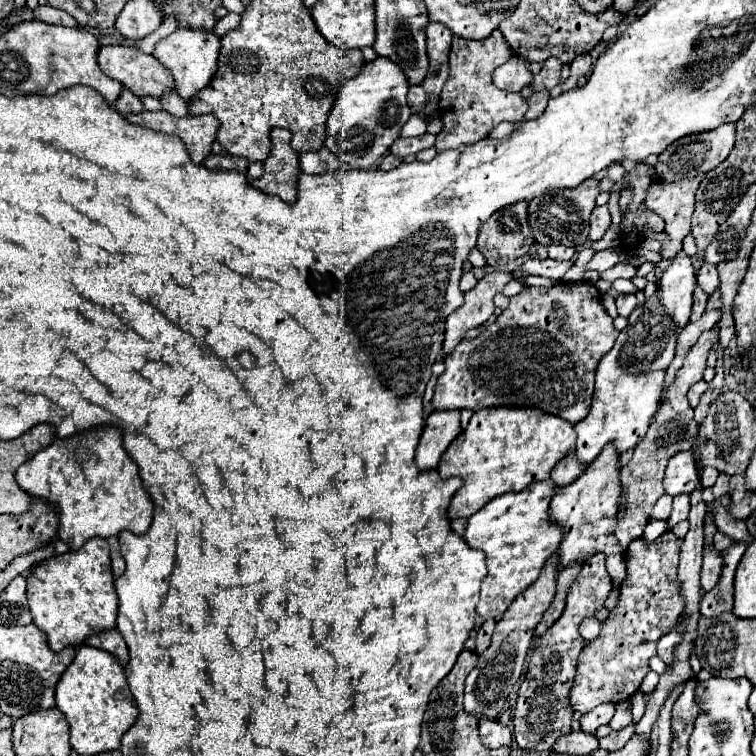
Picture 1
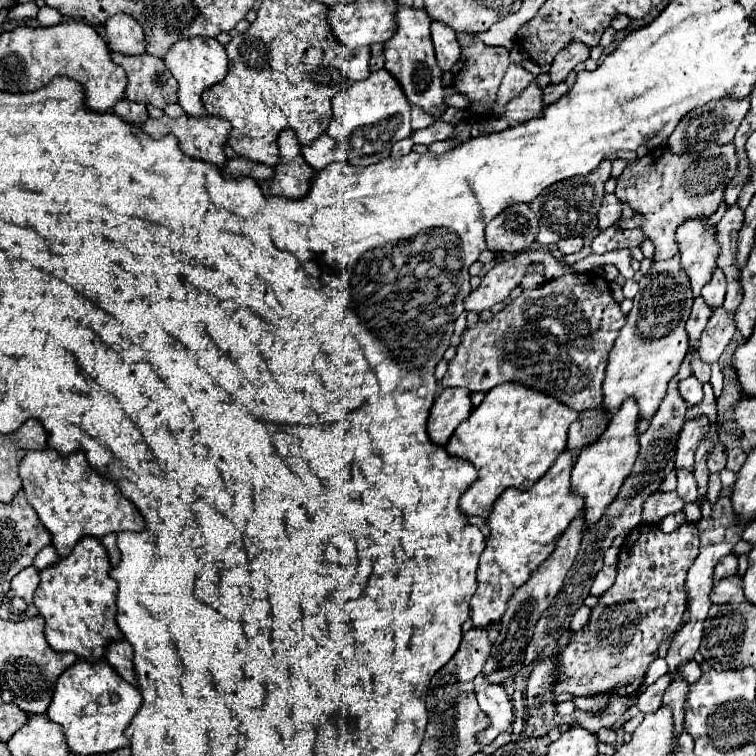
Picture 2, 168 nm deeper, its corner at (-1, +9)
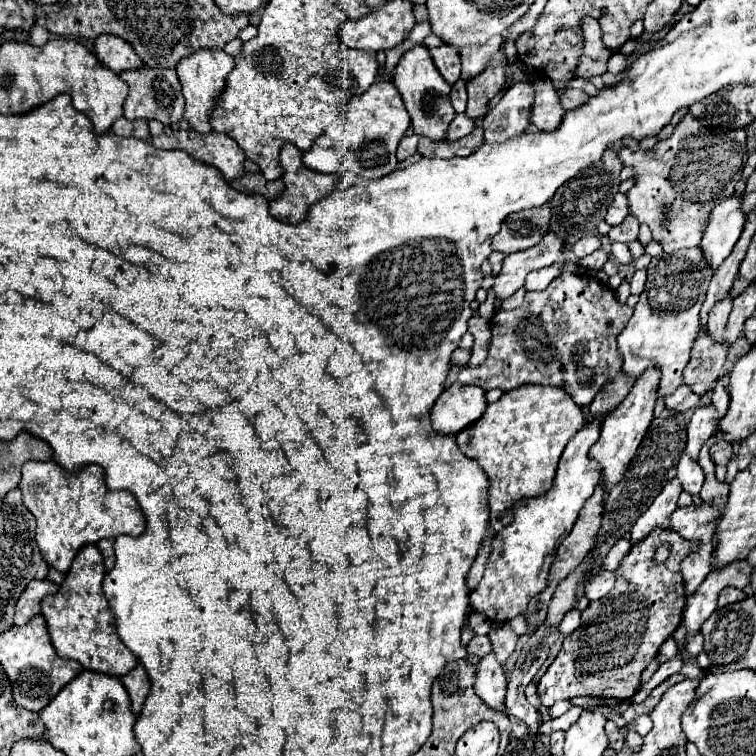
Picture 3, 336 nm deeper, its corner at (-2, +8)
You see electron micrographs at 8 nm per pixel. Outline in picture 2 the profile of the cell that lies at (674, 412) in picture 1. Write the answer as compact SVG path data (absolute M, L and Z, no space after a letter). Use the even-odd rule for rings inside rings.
M724 307L714 309L714 313L700 337L700 347L698 347L700 361L704 361L704 363L718 361L722 351L728 347L734 331L736 331L734 313L726 311Z

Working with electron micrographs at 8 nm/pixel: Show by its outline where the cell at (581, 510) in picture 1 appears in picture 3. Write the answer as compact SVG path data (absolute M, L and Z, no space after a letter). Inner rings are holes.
M647 368L635 382L635 386L631 388L631 392L625 396L625 400L605 416L603 426L601 426L601 438L591 446L589 456L595 458L601 466L603 466L603 484L607 490L611 490L611 486L615 486L615 482L619 482L619 478L623 478L629 462L633 460L651 420L653 420L653 410L655 410L655 402L659 398L657 390L659 390L659 380L661 380L661 370L657 368Z

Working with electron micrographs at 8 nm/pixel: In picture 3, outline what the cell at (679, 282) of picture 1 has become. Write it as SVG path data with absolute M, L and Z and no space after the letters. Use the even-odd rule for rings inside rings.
M725 196L723 202L717 202L715 210L711 212L711 220L705 228L703 240L699 244L703 254L707 254L711 266L715 266L715 270L731 254L745 228L747 214L741 210L741 200L743 196Z

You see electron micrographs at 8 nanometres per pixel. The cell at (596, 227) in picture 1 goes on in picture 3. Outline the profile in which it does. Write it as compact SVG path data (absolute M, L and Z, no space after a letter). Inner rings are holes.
M617 194L617 196L615 196L615 200L613 200L613 204L611 204L611 206L609 206L609 210L607 210L605 222L607 222L609 226L617 226L617 224L621 224L621 222L625 220L627 212L629 212L627 196L625 196L625 194Z

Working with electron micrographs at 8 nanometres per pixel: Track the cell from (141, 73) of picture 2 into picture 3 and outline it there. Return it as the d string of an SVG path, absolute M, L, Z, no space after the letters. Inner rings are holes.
M139 68L119 76L129 86L129 94L123 104L123 116L127 120L159 120L163 126L175 126L183 118L185 98L181 92L179 78L175 70L151 70Z

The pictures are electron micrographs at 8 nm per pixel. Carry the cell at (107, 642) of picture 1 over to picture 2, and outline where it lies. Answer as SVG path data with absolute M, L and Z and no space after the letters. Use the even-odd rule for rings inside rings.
M118 639L118 641L110 641L106 645L106 653L104 653L106 661L118 671L118 675L136 685L136 677L134 677L134 667L132 667L132 647L126 639Z

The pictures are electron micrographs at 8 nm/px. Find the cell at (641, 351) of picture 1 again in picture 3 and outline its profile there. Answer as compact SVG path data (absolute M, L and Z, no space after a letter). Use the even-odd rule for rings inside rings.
M699 246L661 254L653 258L647 268L645 290L639 296L631 322L619 334L617 342L623 354L623 370L627 374L639 376L649 366L663 372L659 396L667 396L683 384L683 370L691 360L691 348L699 334L699 310L705 302L711 278L713 270Z

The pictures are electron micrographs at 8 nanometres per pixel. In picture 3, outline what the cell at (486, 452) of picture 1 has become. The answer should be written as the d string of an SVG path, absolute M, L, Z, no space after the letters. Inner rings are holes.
M527 384L505 392L477 422L457 434L461 452L477 460L491 480L497 478L497 488L489 490L489 524L495 532L513 522L511 510L517 500L545 494L551 488L563 448L583 426L583 410L563 388Z

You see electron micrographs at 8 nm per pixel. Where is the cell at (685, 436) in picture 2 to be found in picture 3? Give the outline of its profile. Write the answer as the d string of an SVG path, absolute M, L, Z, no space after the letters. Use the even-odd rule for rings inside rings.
M713 404L699 406L695 410L695 414L691 416L687 424L687 448L685 450L691 458L697 460L701 446L715 434L717 422L719 422L719 412L715 410Z

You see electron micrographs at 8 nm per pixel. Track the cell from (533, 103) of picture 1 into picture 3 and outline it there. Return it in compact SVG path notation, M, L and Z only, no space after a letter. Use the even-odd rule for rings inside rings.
M569 90L567 94L561 96L561 106L565 110L575 110L577 106L583 106L589 100L589 96L583 90Z

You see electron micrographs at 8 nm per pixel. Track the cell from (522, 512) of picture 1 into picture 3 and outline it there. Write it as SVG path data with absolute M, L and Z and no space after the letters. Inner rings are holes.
M599 416L591 418L571 440L569 446L563 450L559 470L553 482L553 488L541 496L527 498L517 502L513 508L515 522L503 528L491 542L491 554L485 564L485 574L477 586L469 594L473 610L485 614L493 622L509 622L511 618L525 612L529 600L547 588L549 568L557 554L559 538L573 528L579 510L583 508L585 500L593 494L595 486L601 480L599 462L589 458L589 448L599 440L601 432Z

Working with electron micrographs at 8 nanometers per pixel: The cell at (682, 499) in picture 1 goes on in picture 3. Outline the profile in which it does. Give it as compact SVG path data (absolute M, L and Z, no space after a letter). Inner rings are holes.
M683 454L677 466L677 478L683 484L683 490L689 494L699 494L703 480L705 480L705 472L703 468L697 464L697 460L693 460L691 456Z

